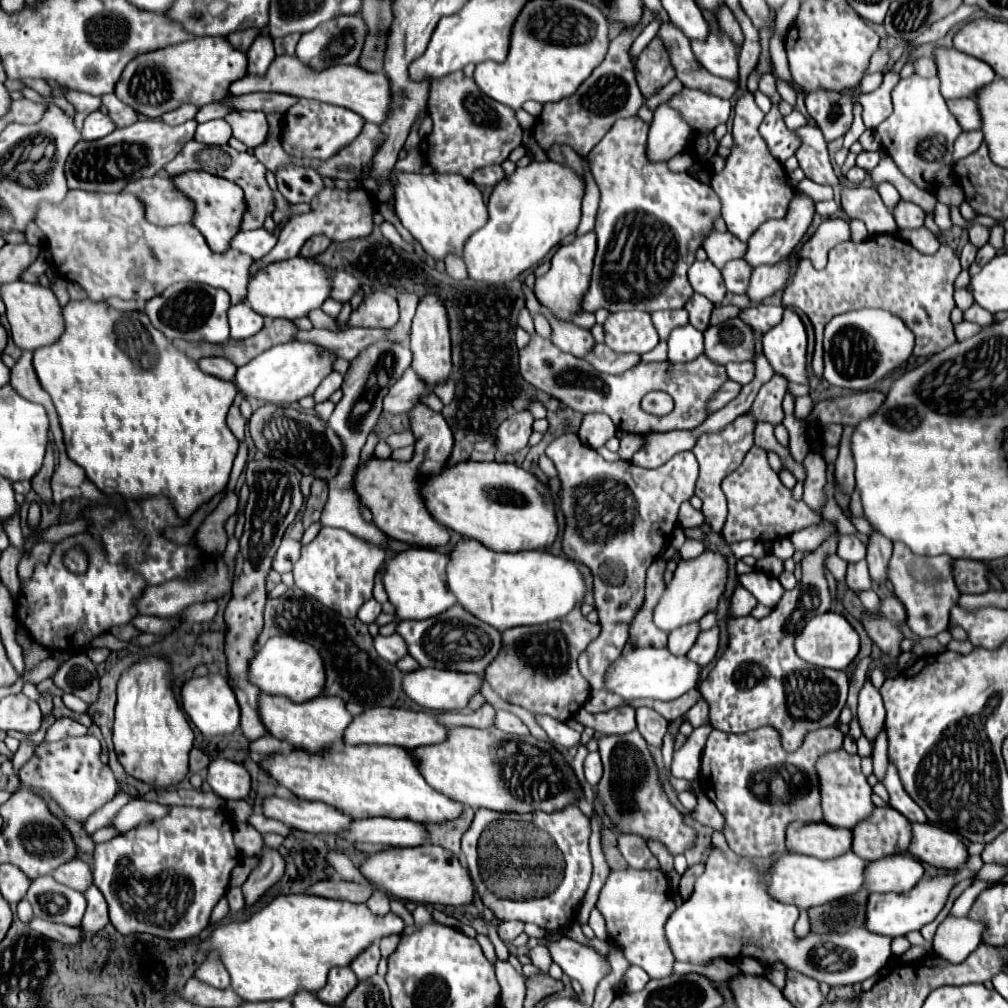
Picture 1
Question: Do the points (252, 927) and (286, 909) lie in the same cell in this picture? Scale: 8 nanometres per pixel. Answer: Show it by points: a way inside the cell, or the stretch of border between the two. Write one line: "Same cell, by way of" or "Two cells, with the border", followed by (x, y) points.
Same cell, by way of (269, 917)

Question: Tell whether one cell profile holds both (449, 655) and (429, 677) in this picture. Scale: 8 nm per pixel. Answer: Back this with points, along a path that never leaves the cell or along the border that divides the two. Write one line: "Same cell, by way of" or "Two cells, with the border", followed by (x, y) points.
Two cells, with the border (420, 667), (440, 668), (443, 670), (452, 670), (455, 672), (464, 673), (475, 673), (481, 676)

